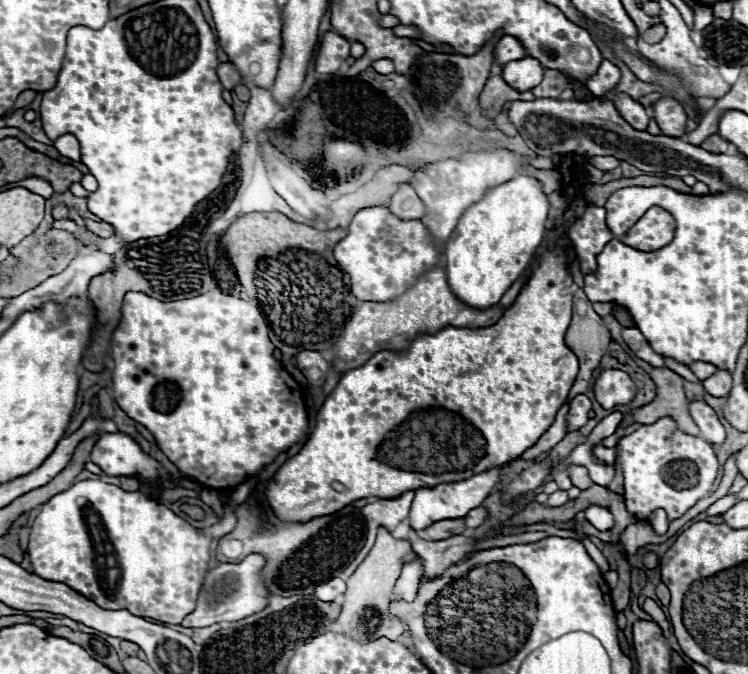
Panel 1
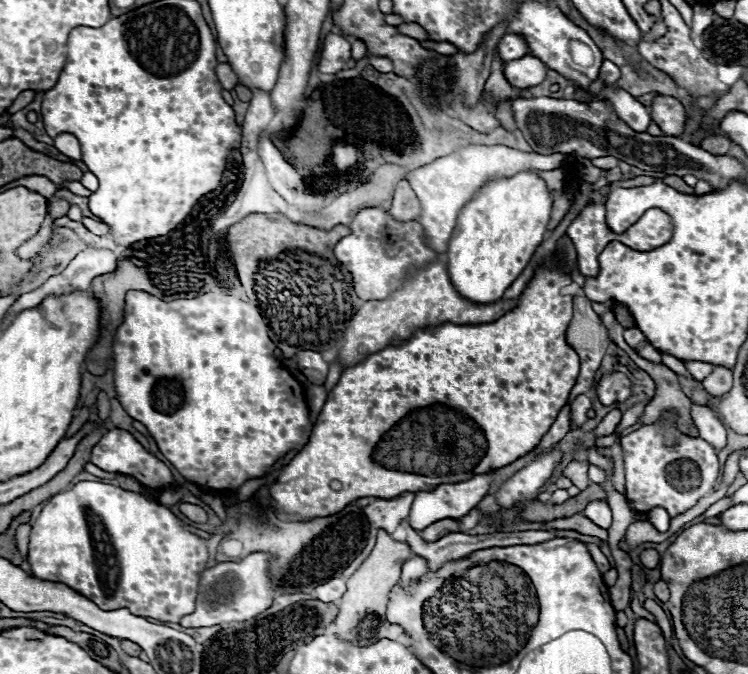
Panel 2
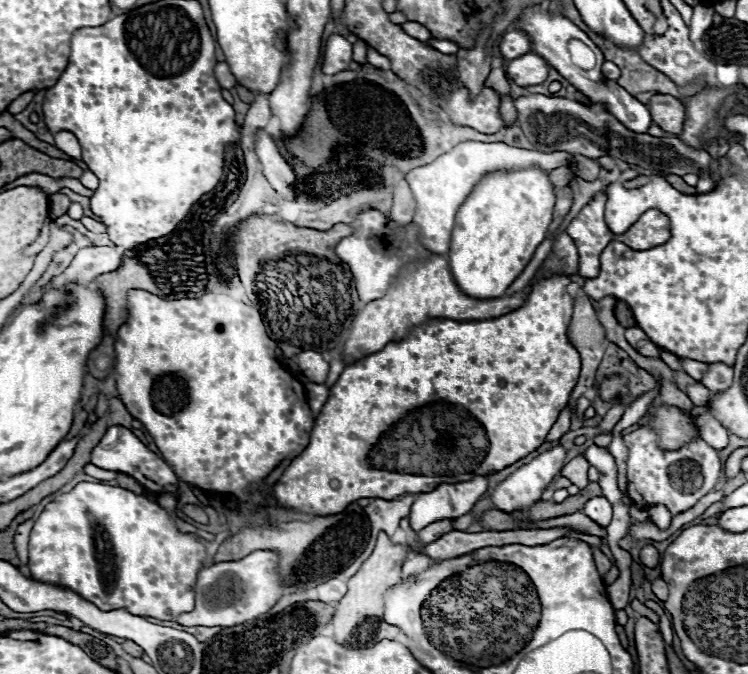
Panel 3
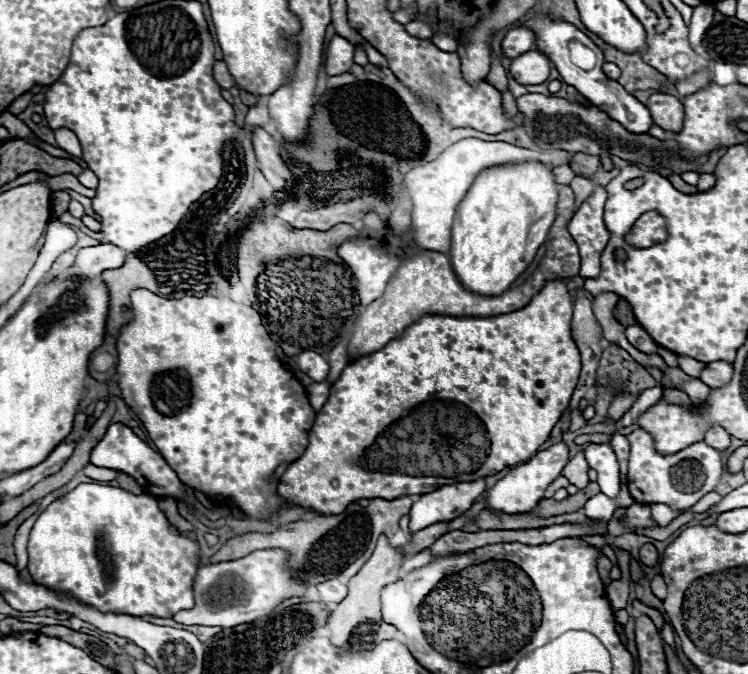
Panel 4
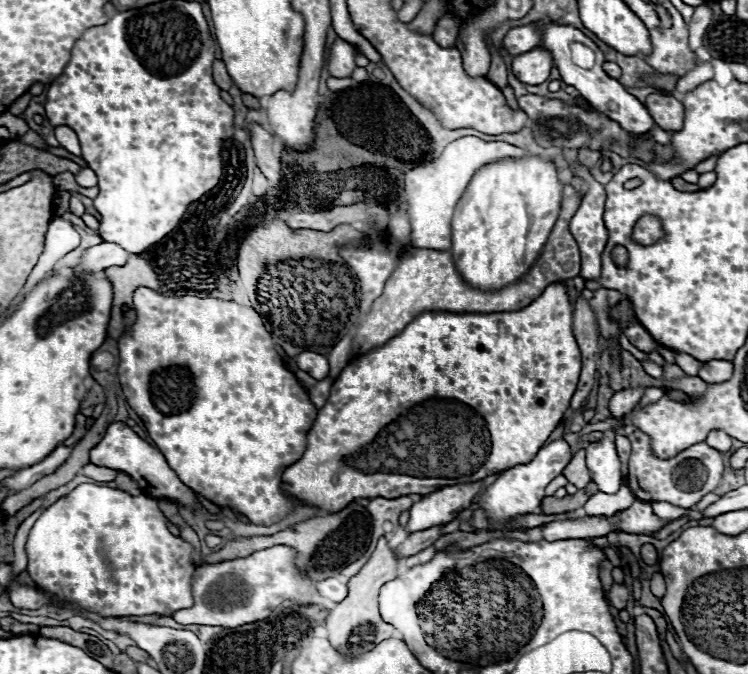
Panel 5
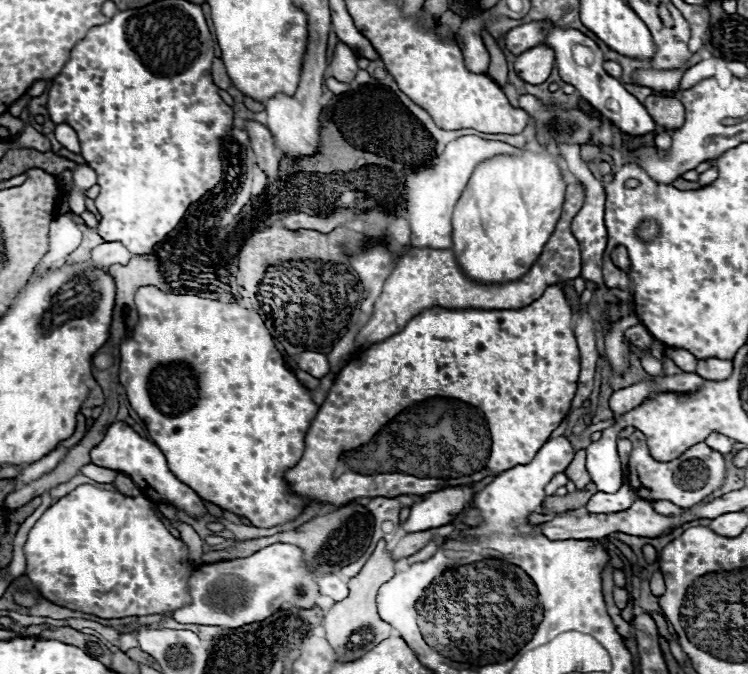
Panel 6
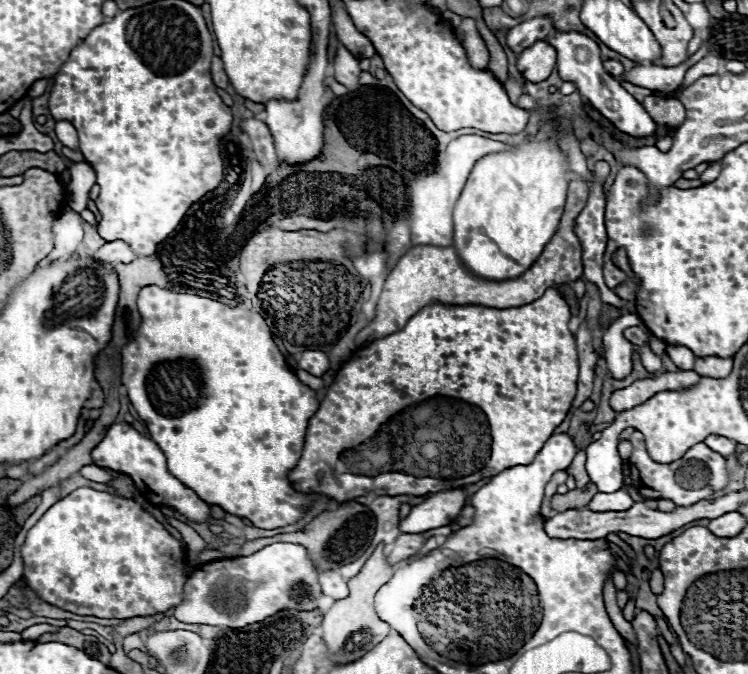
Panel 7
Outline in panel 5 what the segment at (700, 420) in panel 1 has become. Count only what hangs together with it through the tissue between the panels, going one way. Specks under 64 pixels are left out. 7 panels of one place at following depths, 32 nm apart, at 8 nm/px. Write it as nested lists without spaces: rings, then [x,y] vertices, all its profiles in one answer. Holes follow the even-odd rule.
[[[710,430],[710,434],[706,436],[706,444],[716,448],[718,452],[726,452],[730,448],[730,444],[732,444],[732,438],[722,430]]]

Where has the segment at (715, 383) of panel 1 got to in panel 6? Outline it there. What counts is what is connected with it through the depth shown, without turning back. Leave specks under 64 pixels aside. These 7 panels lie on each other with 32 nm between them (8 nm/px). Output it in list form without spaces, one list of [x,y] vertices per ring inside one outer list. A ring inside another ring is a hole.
[[[720,358],[698,360],[696,372],[704,380],[726,380],[732,374],[732,360],[720,360]]]

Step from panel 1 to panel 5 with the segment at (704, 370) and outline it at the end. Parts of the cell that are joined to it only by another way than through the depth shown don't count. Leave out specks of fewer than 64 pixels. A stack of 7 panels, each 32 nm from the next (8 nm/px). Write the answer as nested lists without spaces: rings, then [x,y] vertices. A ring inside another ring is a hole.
[[[674,352],[676,354],[676,364],[688,374],[688,376],[696,376],[698,374],[698,370],[700,370],[700,362],[696,360],[696,358],[692,358],[692,356],[688,356],[688,354],[684,354],[684,352]]]

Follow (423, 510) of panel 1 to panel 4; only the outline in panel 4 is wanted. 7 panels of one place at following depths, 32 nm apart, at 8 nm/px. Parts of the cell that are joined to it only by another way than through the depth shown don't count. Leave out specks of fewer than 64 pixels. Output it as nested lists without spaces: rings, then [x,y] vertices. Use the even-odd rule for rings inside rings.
[[[478,478],[474,482],[440,486],[434,492],[420,494],[420,500],[416,500],[410,510],[410,530],[418,532],[430,524],[450,522],[462,516],[472,508],[482,492],[486,492],[484,478]]]

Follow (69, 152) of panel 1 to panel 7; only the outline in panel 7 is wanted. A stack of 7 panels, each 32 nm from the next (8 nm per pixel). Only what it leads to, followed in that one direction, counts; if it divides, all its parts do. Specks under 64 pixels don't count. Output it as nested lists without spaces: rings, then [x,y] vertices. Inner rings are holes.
[[[66,120],[56,122],[56,136],[64,146],[78,150],[78,134],[76,134],[76,128],[72,128],[70,122],[66,122]]]

